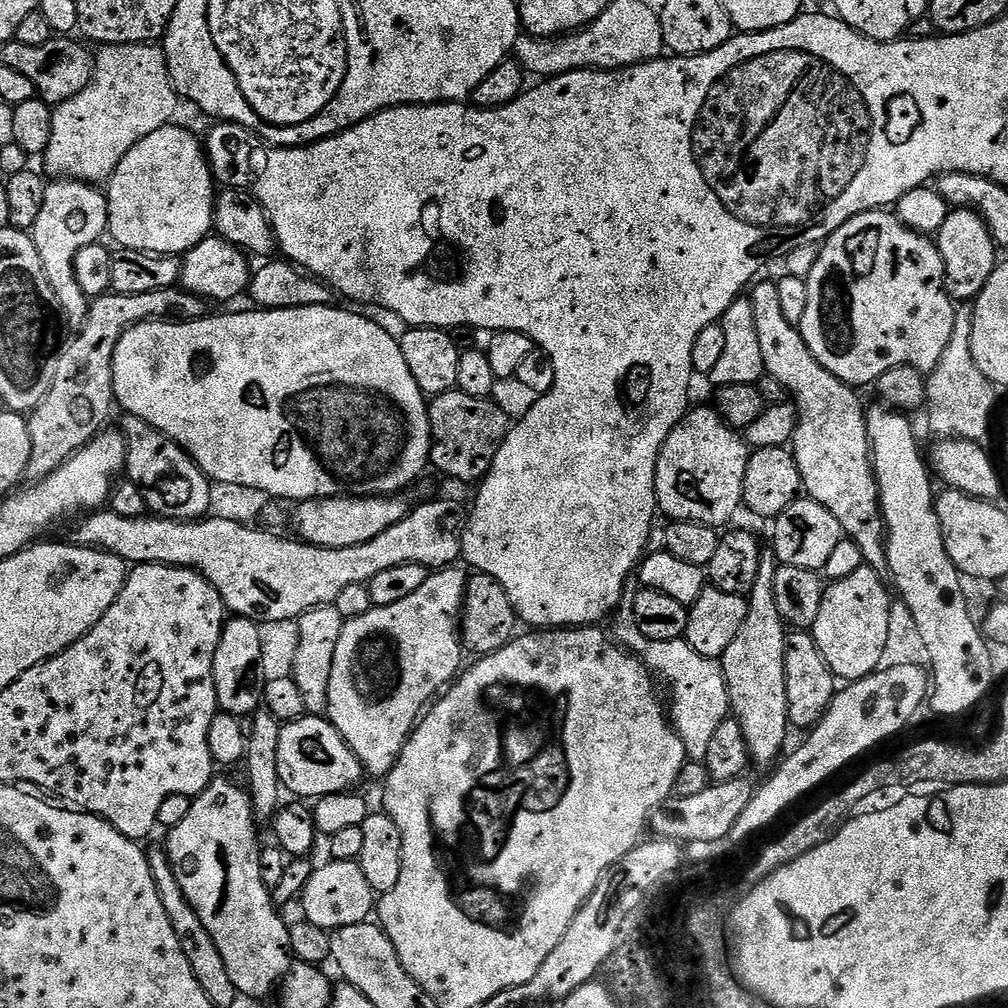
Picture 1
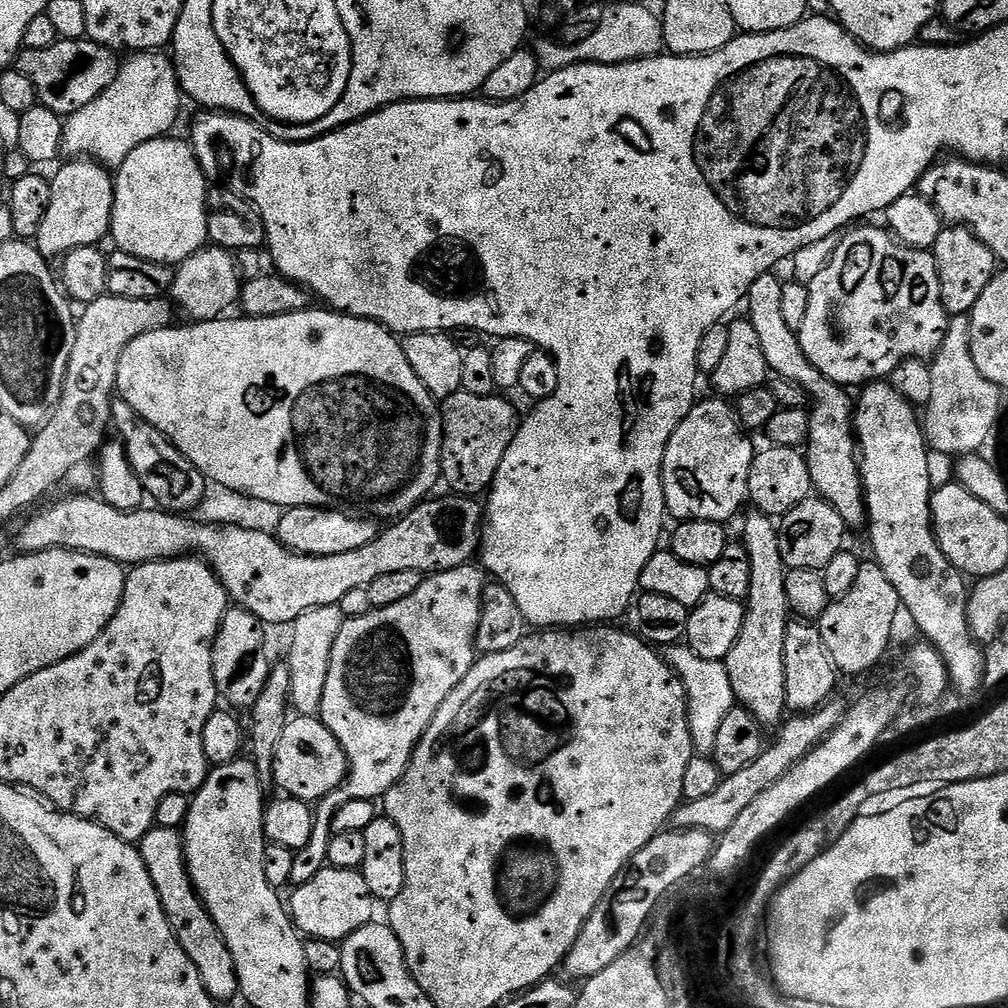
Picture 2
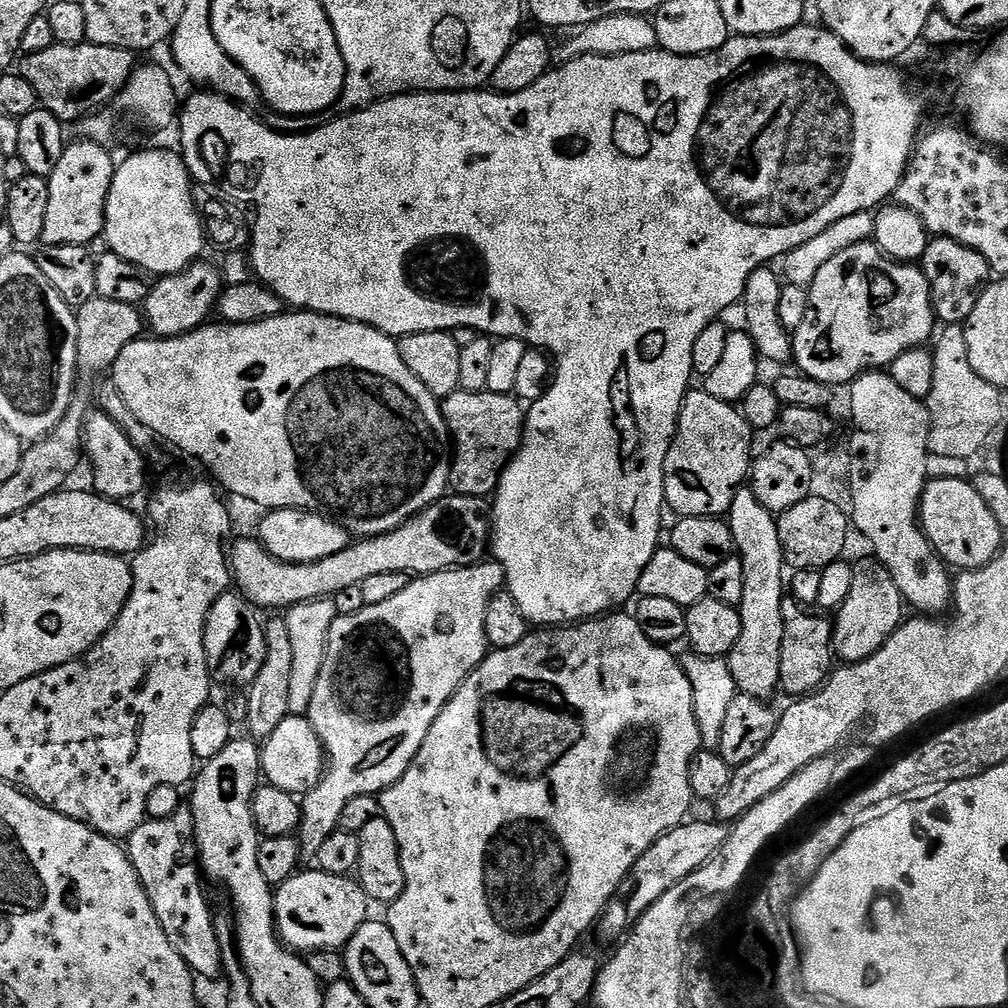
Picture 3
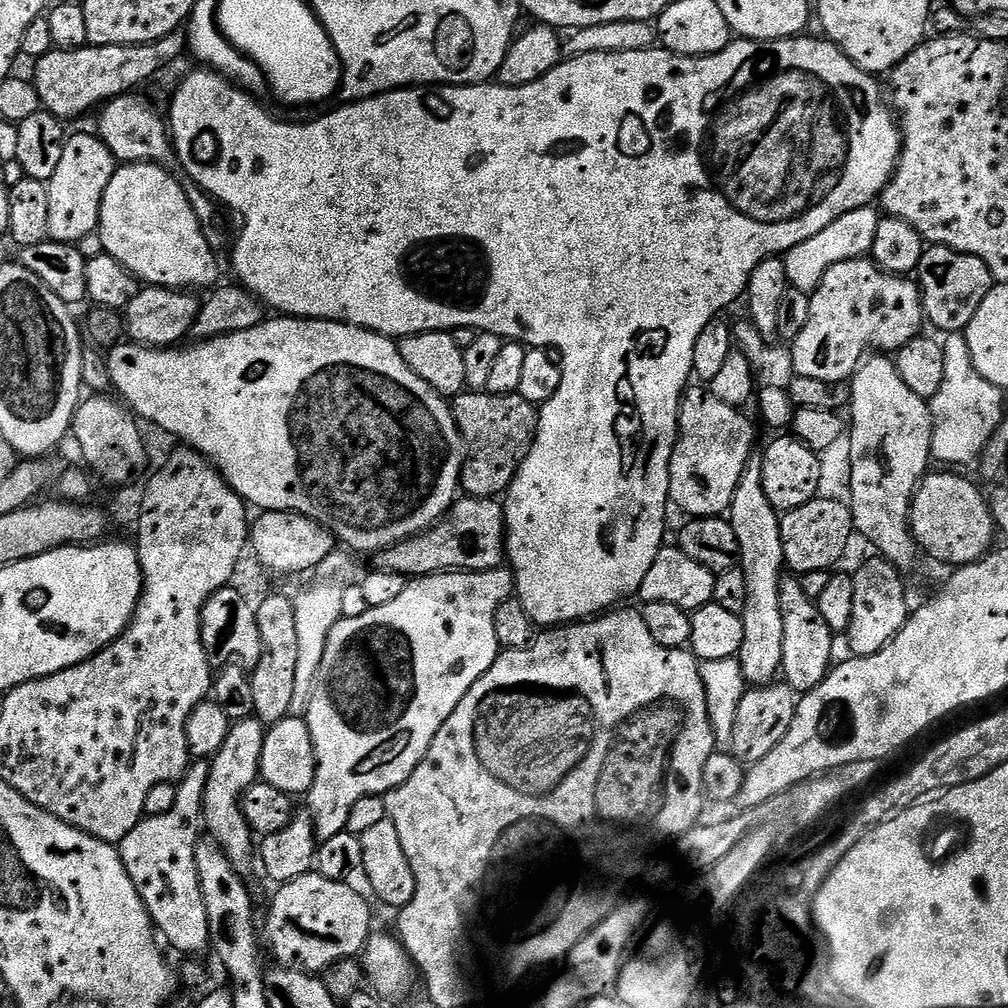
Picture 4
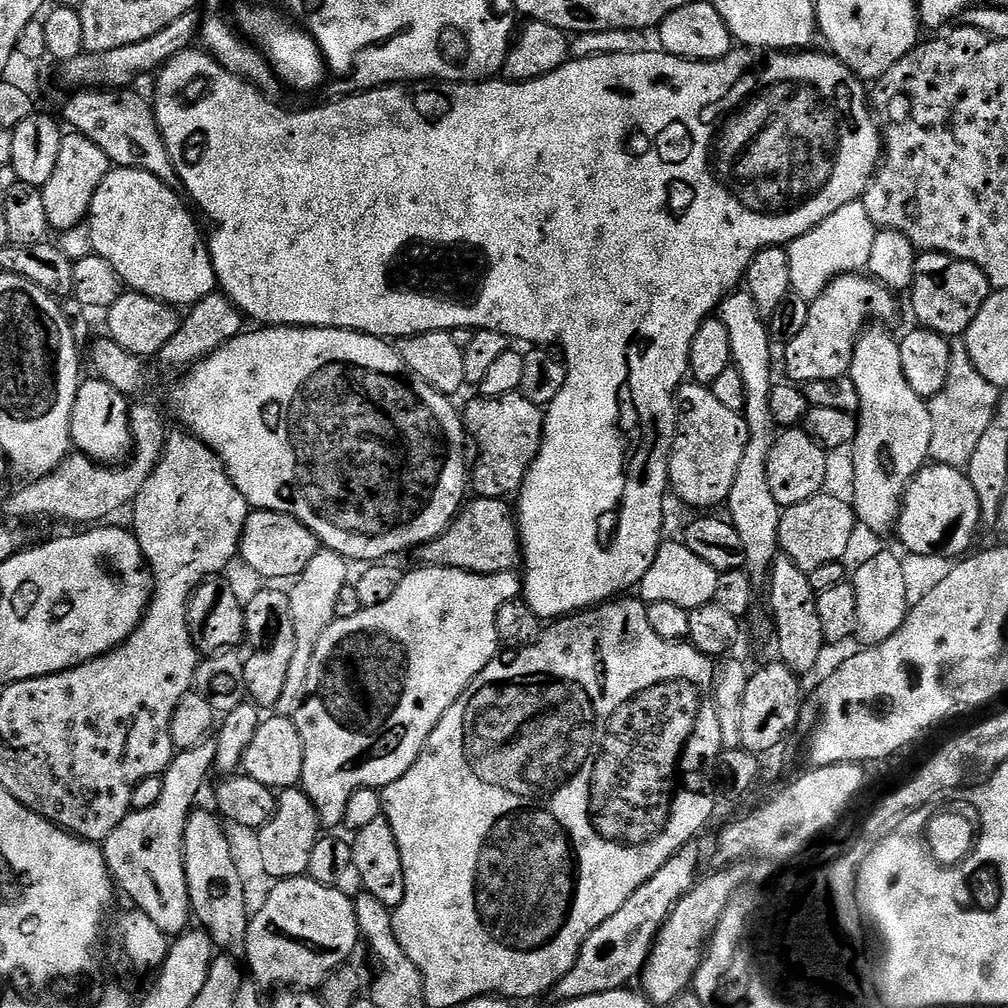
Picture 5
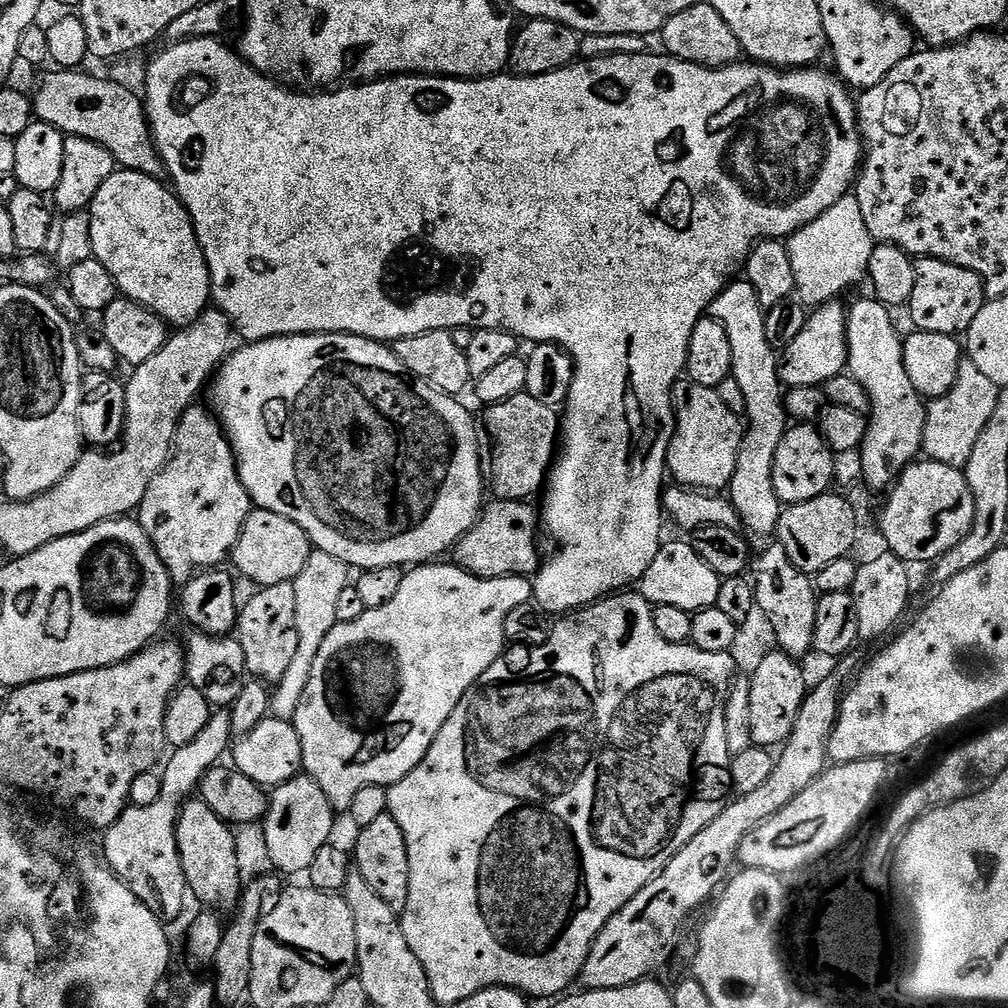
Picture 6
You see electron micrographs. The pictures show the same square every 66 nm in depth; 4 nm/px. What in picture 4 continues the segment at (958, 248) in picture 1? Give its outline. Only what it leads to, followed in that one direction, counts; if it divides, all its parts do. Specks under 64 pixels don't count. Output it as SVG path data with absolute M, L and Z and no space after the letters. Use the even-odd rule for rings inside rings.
M941 244L925 247L918 269L920 301L924 303L927 323L933 324L940 334L963 332L970 318L978 314L978 306L986 302L986 294L994 287L994 281L986 262L974 258L974 254L962 254Z

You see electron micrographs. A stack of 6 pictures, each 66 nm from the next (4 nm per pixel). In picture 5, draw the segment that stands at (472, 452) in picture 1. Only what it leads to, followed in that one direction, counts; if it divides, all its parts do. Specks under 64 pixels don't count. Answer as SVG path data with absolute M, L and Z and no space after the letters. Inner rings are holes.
M519 391L505 396L477 395L475 399L462 408L465 429L477 452L471 491L477 497L495 500L515 497L544 442L545 409L527 400Z

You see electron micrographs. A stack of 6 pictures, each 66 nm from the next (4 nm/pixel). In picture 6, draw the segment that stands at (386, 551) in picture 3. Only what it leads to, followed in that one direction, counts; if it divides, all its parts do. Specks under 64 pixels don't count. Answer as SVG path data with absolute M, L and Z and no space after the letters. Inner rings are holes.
M493 499L481 511L475 526L456 543L456 567L478 578L535 577L540 571L542 555L540 556L540 548L536 545L538 512L537 509L535 512L532 506L531 503L522 500Z

